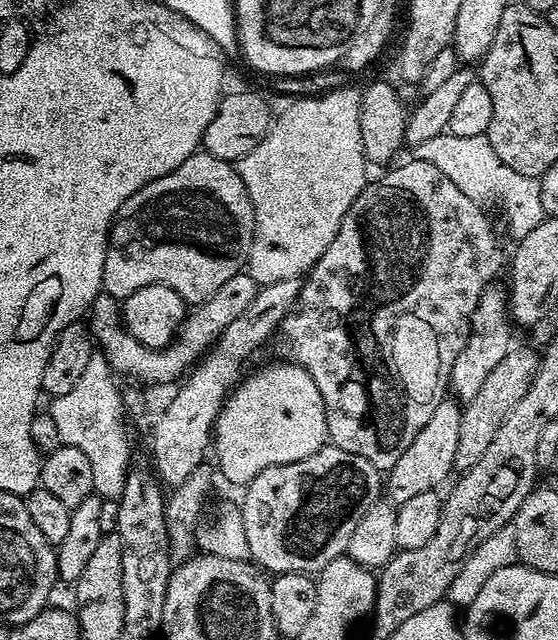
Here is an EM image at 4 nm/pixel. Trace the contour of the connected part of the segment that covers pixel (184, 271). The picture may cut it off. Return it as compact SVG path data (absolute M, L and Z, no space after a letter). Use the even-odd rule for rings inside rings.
M204 150L193 152L176 166L176 170L136 190L136 194L132 194L132 198L128 198L114 215L110 241L106 243L104 254L102 291L121 302L128 298L128 294L136 294L140 286L159 284L176 290L188 306L203 304L220 290L220 286L224 286L224 282L228 282L228 278L245 269L253 237L252 202L237 167L231 161L216 158Z

